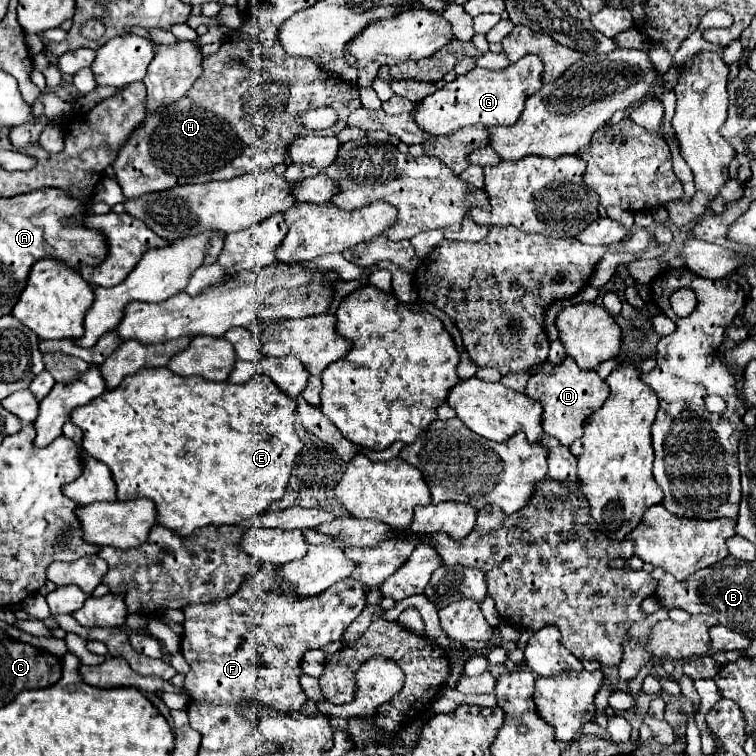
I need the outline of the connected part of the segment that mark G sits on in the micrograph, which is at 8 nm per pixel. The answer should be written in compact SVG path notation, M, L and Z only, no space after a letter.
M525 55L517 63L511 63L507 69L489 71L473 69L465 75L459 75L455 81L445 83L433 95L427 95L423 103L415 107L415 123L431 135L447 135L469 125L513 125L523 111L525 99L541 89L543 63L537 55Z

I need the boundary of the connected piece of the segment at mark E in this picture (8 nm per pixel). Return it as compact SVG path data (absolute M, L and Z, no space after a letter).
M149 367L149 369L137 371L135 375L125 377L117 389L105 391L103 395L93 399L91 403L87 403L83 407L77 407L71 413L71 421L83 429L85 451L111 469L113 481L117 485L117 497L121 501L129 501L129 499L137 499L137 497L153 499L155 505L157 505L159 523L163 527L173 529L179 535L191 535L195 529L205 527L205 525L237 525L237 523L241 523L241 521L245 521L253 515L263 513L273 501L279 501L283 497L285 487L287 487L289 477L291 477L295 457L297 457L299 449L303 447L303 443L297 437L295 427L293 427L295 409L297 409L297 403L291 397L287 397L267 375L255 375L247 383L237 385L237 383L229 383L229 381L215 383L215 381L207 381L207 379L201 379L201 377L181 377L173 371L169 371L167 367L163 367L163 369L161 367Z

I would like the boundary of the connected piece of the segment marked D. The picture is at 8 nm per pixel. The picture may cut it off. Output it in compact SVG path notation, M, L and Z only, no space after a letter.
M565 359L563 365L539 365L539 371L529 377L525 395L537 399L543 405L543 429L547 435L559 439L561 445L569 447L575 439L583 435L583 423L585 419L605 403L609 397L607 383L595 373L595 371L583 371L573 363L573 359Z

